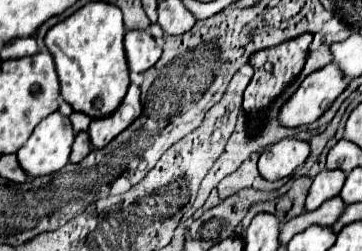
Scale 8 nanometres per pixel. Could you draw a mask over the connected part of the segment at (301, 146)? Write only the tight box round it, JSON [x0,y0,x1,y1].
[258,139,310,181]

